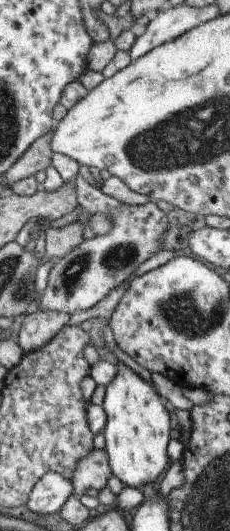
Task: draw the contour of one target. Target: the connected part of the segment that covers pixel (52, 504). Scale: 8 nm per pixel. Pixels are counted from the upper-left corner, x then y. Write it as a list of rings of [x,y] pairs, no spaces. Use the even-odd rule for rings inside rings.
[[[44,473],[31,488],[25,507],[32,512],[47,515],[59,512],[63,502],[72,494],[70,478],[58,473]]]

